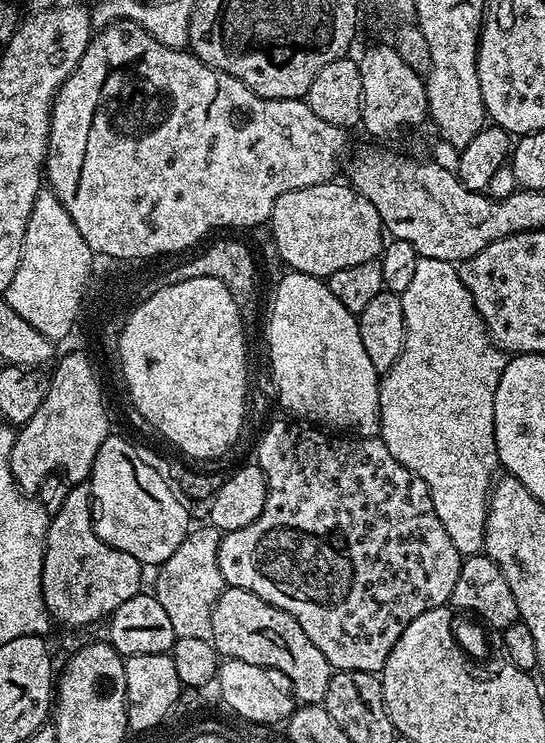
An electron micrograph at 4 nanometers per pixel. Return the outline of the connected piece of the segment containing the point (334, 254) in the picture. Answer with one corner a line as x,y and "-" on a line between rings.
336,183
290,190
274,202
270,221
272,240
291,271
327,278
334,270
370,262
383,252
386,229
374,202
357,192
351,183

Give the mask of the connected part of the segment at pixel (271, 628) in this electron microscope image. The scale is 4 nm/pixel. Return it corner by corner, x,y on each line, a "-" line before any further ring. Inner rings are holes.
225,587
217,598
212,618
211,641
221,657
250,662
276,674
281,672
289,680
287,683
301,705
323,705
334,671
333,666
324,657
322,650
318,650
314,642
310,642
302,626
289,612
275,608
270,602
258,598
258,594
245,588

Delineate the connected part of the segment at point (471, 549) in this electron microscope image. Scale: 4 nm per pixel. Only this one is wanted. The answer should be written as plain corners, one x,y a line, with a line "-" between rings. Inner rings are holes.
418,262
414,282
410,282
404,293
408,296
407,308
412,308
412,344
404,344
408,356
412,356
412,376
404,376
408,356
399,356
381,379
378,436
402,466
424,479
431,491
435,512
461,557
478,556
485,551
485,522
495,472
498,472
494,416
496,387
509,357
494,343
470,290
462,281
452,280
452,276
432,276
432,284
428,284
428,264
-
436,356
464,356
464,360
436,360

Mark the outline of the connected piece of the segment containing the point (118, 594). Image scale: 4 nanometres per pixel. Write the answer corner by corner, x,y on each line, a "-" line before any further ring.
76,482
64,496
57,512
51,513
48,521
48,537
44,543
44,566
42,568
42,592
53,621
57,625
65,624
68,628
84,628
87,624
96,624
100,619
111,617
122,602
130,602
130,598
141,595
144,584
145,565
134,558
134,554
126,554
126,550
111,548
102,542
96,533
94,523
94,501
92,486
88,482

